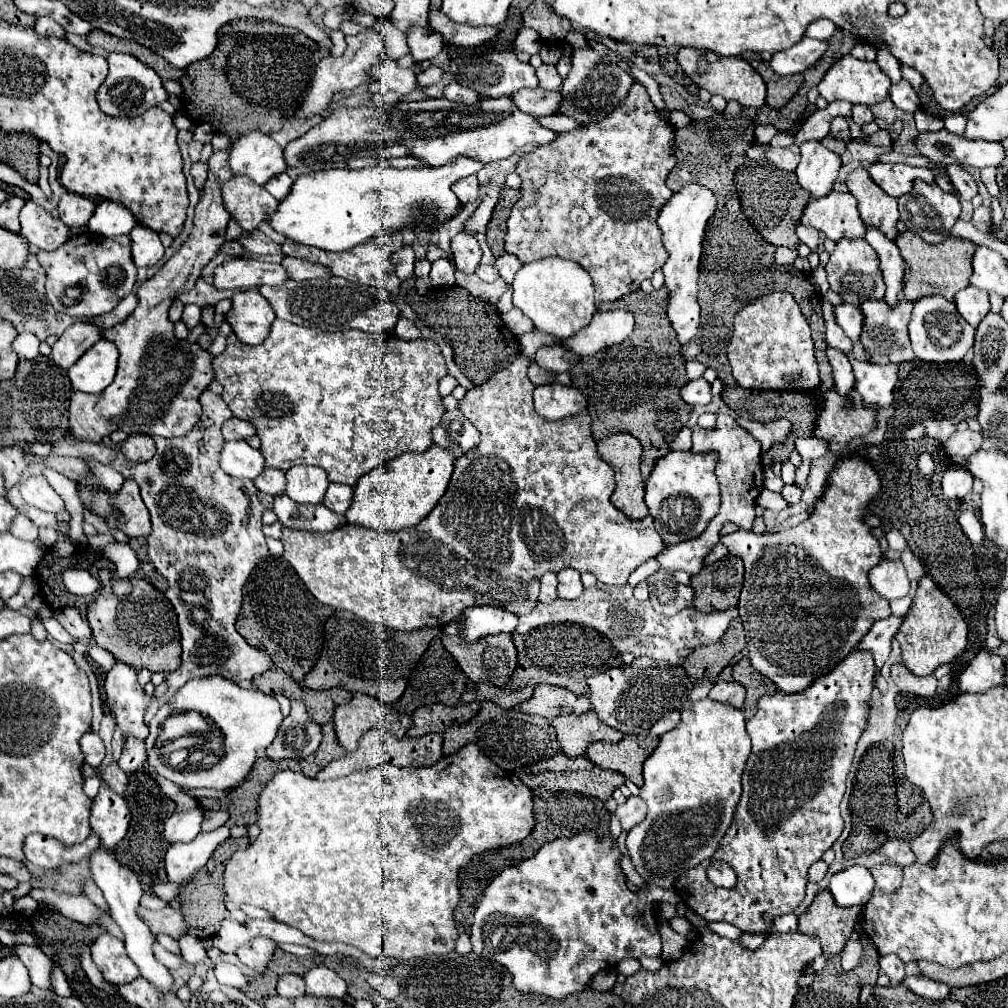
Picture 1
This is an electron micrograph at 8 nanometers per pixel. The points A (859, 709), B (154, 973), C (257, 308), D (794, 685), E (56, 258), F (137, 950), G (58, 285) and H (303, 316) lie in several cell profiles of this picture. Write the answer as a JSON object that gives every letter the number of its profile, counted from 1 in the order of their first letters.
{"A":1,"B":2,"C":3,"D":4,"E":5,"F":2,"G":5,"H":6}

